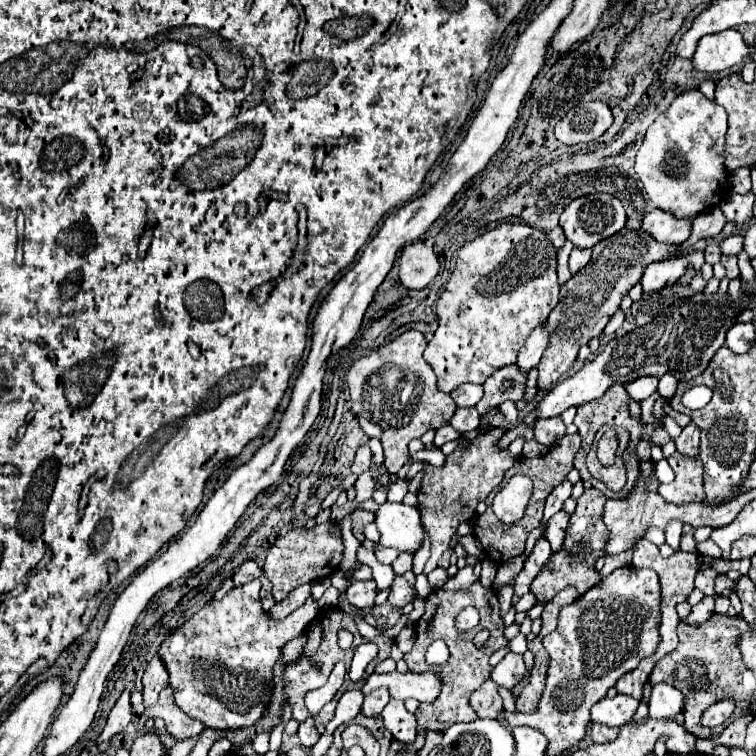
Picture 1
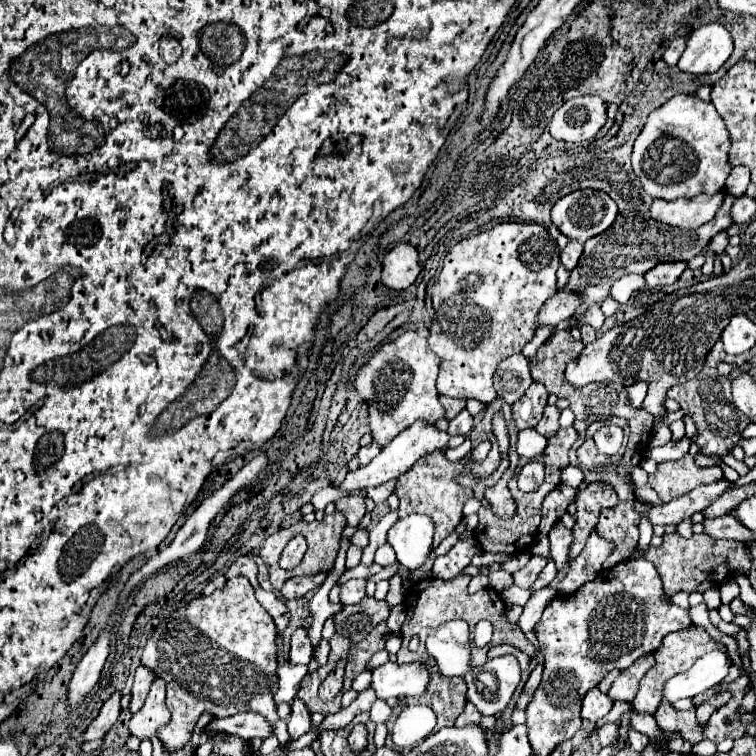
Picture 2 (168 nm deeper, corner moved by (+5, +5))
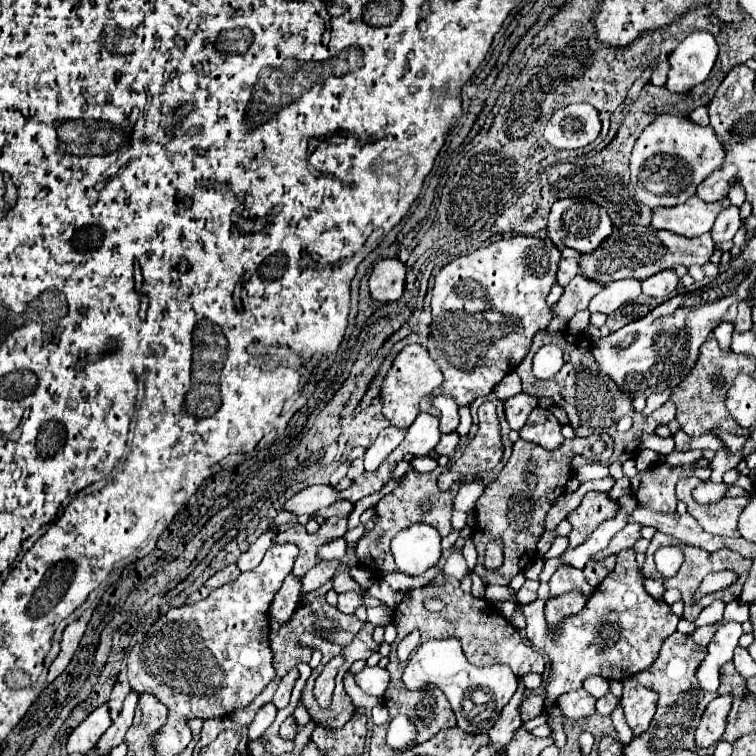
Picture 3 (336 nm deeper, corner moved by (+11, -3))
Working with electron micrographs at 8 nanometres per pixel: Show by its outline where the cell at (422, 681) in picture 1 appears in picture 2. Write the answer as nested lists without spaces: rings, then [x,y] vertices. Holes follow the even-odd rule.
[[[385,662],[373,670],[371,688],[377,692],[377,698],[387,700],[393,696],[421,696],[429,682],[431,666],[427,662]]]

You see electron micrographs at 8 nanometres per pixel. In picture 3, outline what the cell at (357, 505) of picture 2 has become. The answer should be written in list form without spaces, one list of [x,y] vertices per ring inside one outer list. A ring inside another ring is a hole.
[[[339,500],[335,504],[331,504],[329,508],[323,508],[317,516],[321,518],[331,518],[331,516],[349,516],[353,512],[353,504],[347,500]]]

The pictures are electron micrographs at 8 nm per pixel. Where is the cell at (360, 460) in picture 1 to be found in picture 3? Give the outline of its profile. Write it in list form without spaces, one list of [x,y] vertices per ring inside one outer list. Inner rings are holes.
[[[387,426],[375,440],[375,444],[365,452],[365,470],[373,472],[379,468],[379,464],[401,444],[405,438],[407,428],[397,428],[397,426]]]

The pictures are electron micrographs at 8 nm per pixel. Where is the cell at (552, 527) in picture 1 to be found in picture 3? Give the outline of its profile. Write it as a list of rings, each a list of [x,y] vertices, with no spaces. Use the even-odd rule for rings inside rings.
[[[559,566],[553,578],[549,580],[549,586],[551,586],[551,598],[573,592],[577,588],[585,598],[589,598],[593,592],[593,588],[589,586],[589,582],[583,576],[583,570],[577,570],[573,566]]]

